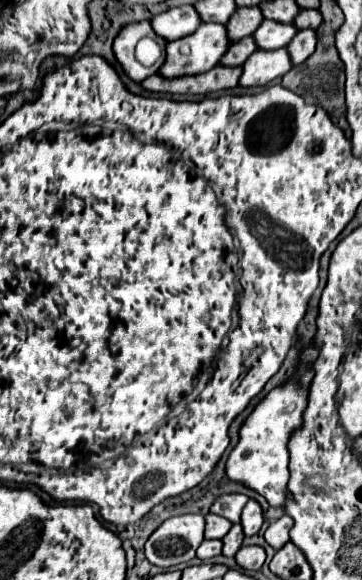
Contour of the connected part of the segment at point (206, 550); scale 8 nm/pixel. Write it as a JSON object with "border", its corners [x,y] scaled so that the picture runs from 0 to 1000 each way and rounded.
{"border":[[[561,931],[555,941],[544,945],[544,962],[550,966],[577,966],[588,959],[605,959],[610,955],[610,941],[616,941],[610,931]]]}

